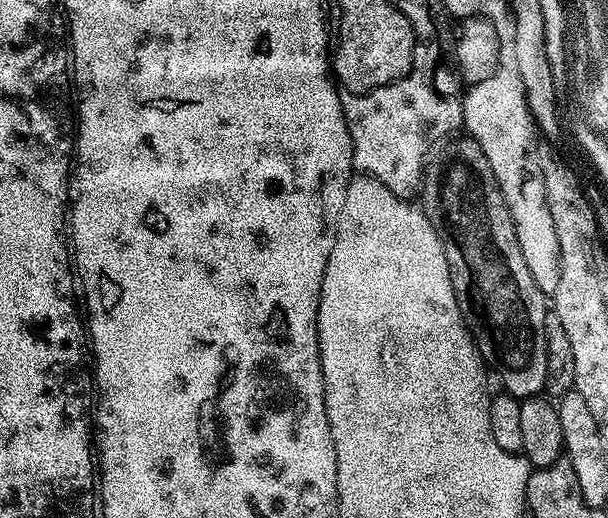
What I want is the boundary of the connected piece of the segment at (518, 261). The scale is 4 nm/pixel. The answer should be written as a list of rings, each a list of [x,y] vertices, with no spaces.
[[[451,136],[446,140],[440,141],[438,145],[432,149],[421,175],[421,195],[423,194],[423,202],[421,201],[421,209],[427,215],[429,224],[433,224],[433,228],[437,232],[437,236],[441,240],[441,244],[445,248],[445,260],[449,264],[449,272],[453,280],[453,292],[457,296],[457,304],[461,308],[461,316],[463,322],[467,325],[471,332],[471,337],[475,340],[475,346],[479,350],[479,354],[483,357],[484,363],[488,367],[491,366],[499,373],[499,378],[503,381],[502,389],[508,394],[512,394],[517,399],[531,398],[535,395],[544,393],[543,385],[545,384],[545,360],[547,359],[547,349],[545,348],[545,316],[549,312],[549,298],[541,292],[541,288],[537,288],[537,280],[533,280],[529,268],[525,265],[525,256],[521,256],[521,244],[517,244],[517,232],[513,228],[513,220],[509,216],[509,208],[505,204],[505,200],[499,191],[497,180],[493,176],[493,172],[489,168],[489,160],[485,160],[485,152],[481,152],[481,144],[477,144],[477,140],[473,140],[470,136],[462,136],[463,138],[455,138],[459,136]]]

